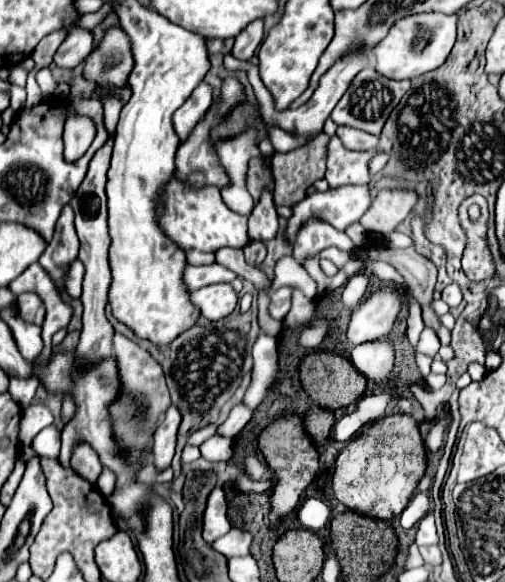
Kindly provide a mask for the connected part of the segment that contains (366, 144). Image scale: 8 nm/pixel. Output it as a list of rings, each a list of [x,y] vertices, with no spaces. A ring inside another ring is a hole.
[[[339,126],[337,128],[337,136],[341,138],[343,146],[349,150],[373,150],[377,146],[377,136],[371,136],[367,132],[361,132],[357,128],[349,128],[349,126]]]

